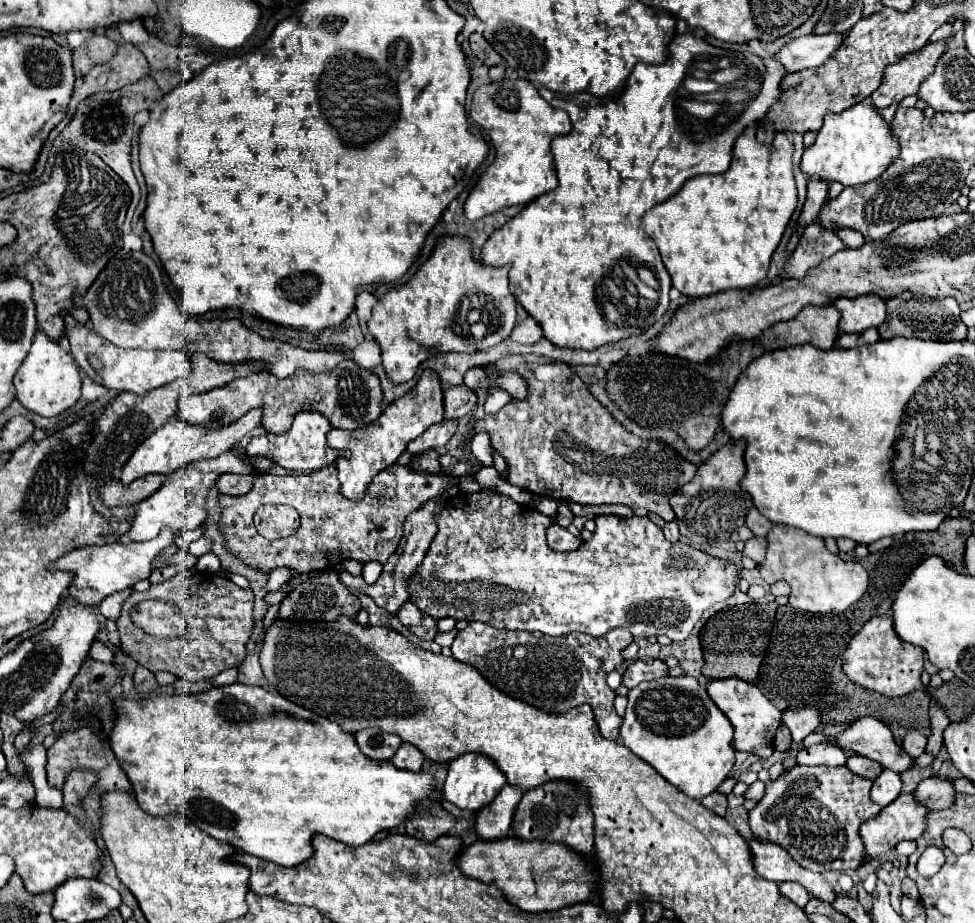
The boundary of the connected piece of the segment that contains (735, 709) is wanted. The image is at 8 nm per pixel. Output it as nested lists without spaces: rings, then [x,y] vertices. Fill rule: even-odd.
[[[741,678],[711,680],[707,684],[707,692],[735,728],[735,738],[733,738],[735,750],[745,750],[759,758],[769,758],[773,752],[775,730],[781,724],[781,710],[777,710],[777,706],[755,684],[749,684]]]

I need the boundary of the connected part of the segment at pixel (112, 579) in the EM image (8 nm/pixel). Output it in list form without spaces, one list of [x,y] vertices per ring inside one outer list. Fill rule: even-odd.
[[[163,530],[159,536],[147,542],[131,542],[131,544],[103,544],[103,546],[85,546],[79,550],[73,550],[61,558],[57,558],[53,564],[49,564],[49,570],[63,570],[73,574],[73,582],[67,590],[67,596],[73,598],[79,604],[99,604],[103,598],[121,592],[125,588],[133,588],[139,580],[149,578],[151,574],[151,562],[153,558],[167,546],[175,542],[173,530]]]

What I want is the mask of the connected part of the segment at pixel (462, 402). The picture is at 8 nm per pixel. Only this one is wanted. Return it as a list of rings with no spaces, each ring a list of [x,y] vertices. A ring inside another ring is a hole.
[[[449,386],[443,390],[443,404],[445,404],[445,418],[461,418],[467,412],[473,410],[477,402],[477,396],[473,390],[465,388],[465,386]]]

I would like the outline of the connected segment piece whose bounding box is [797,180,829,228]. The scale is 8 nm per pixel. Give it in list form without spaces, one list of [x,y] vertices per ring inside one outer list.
[[[809,180],[807,200],[805,200],[803,212],[801,212],[799,222],[797,222],[799,228],[805,228],[807,224],[817,220],[821,206],[827,202],[827,190],[829,190],[829,184],[825,184],[825,180]]]

